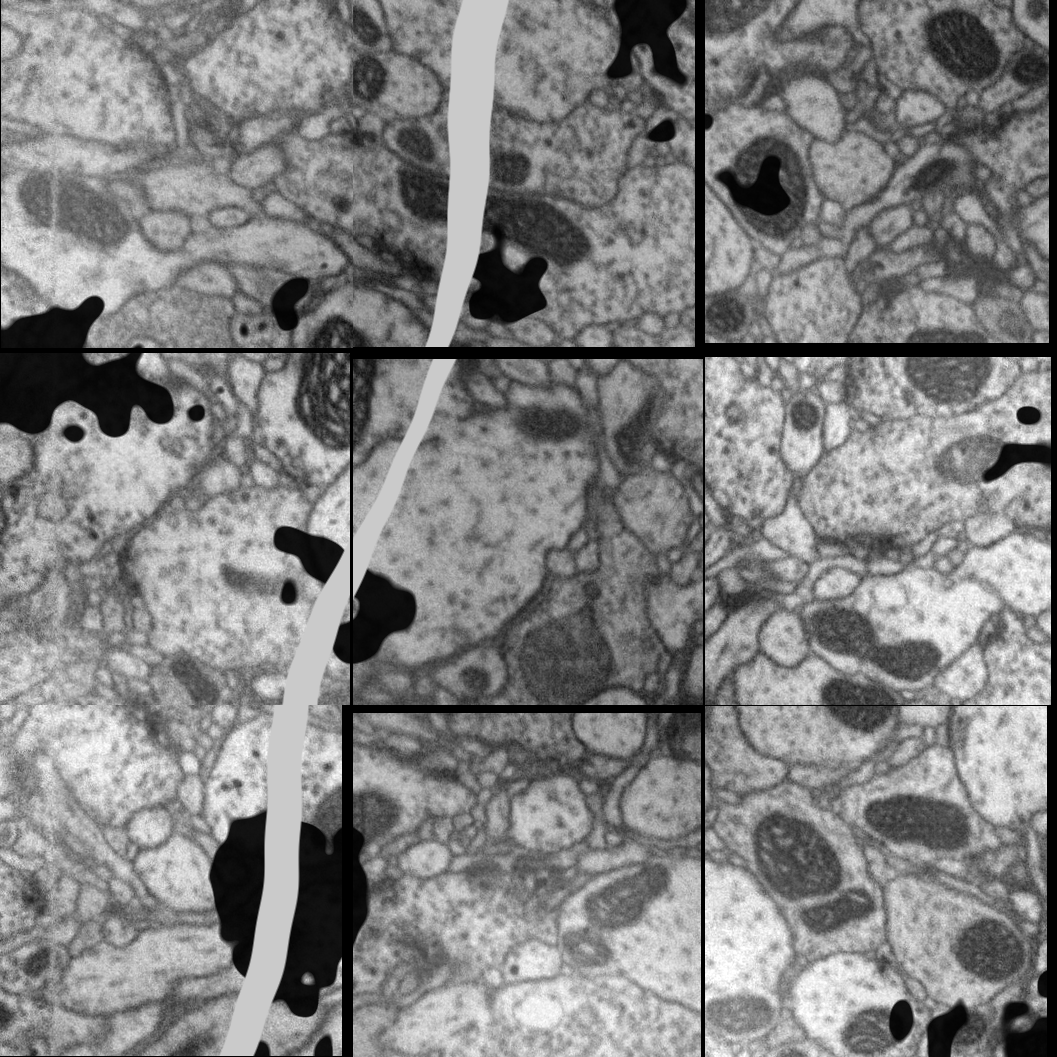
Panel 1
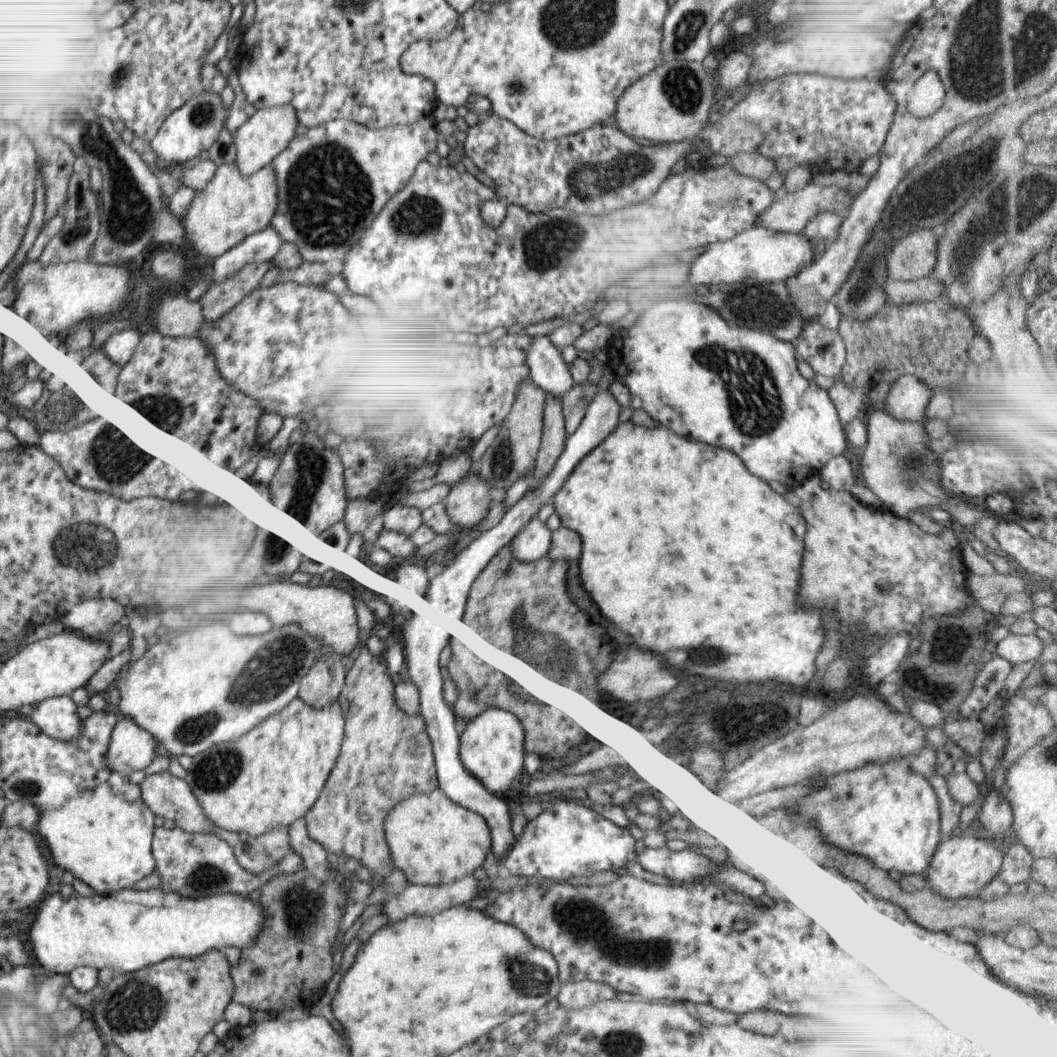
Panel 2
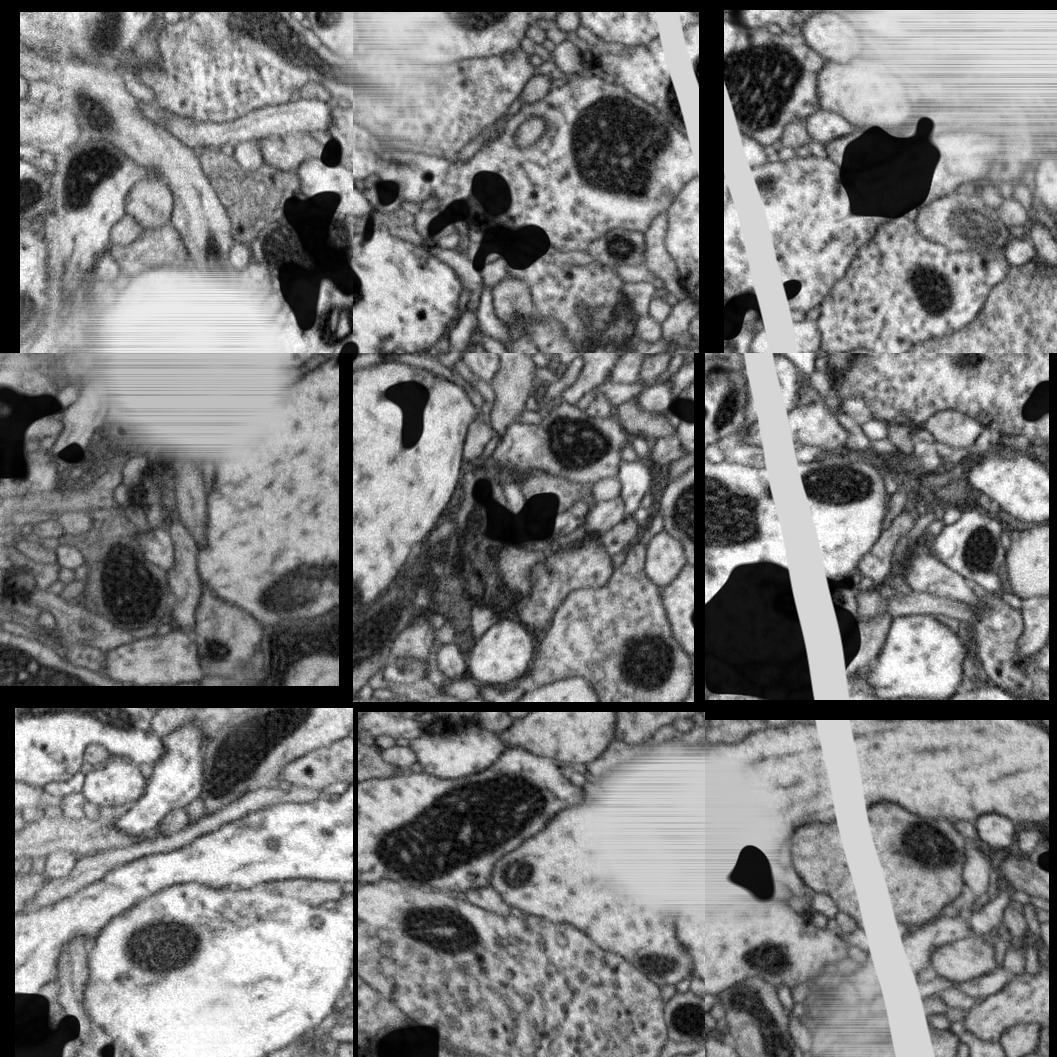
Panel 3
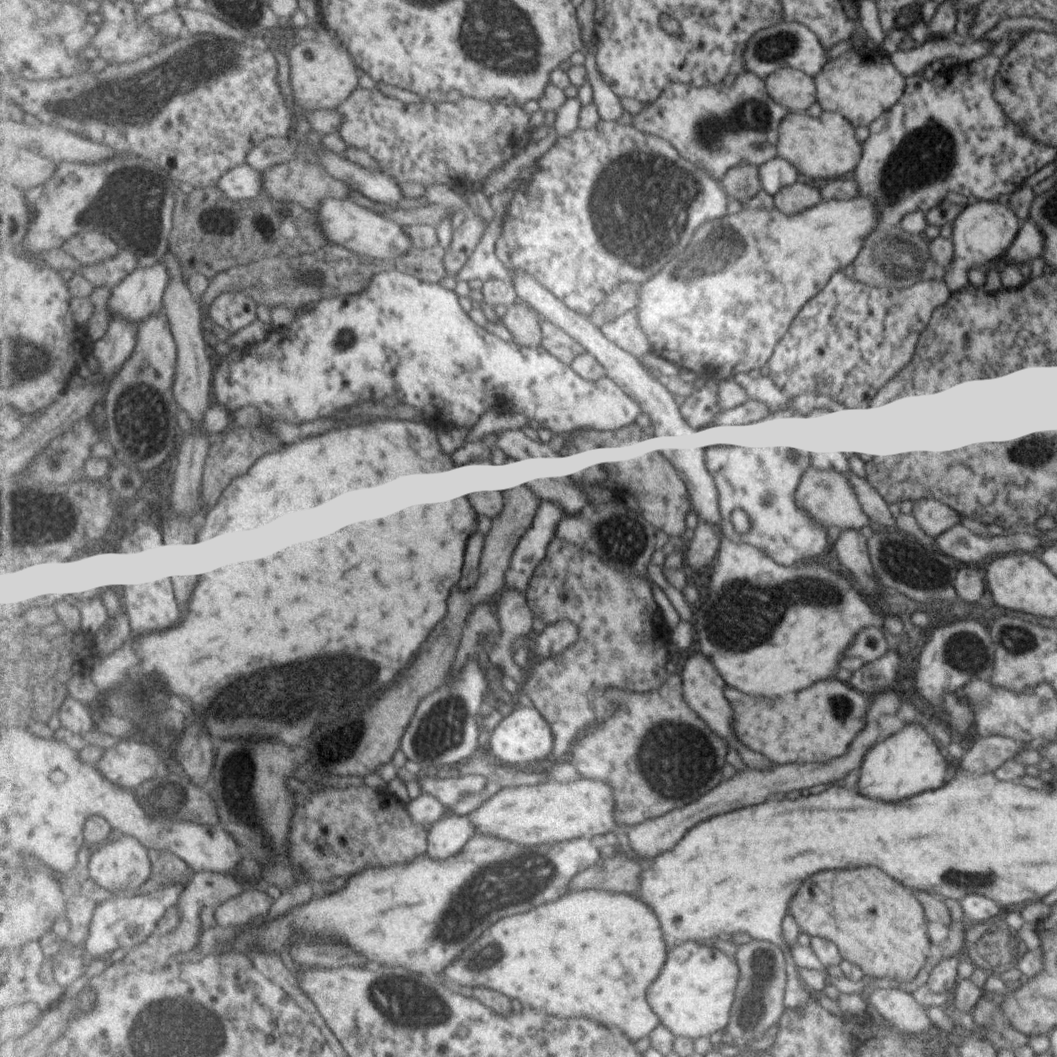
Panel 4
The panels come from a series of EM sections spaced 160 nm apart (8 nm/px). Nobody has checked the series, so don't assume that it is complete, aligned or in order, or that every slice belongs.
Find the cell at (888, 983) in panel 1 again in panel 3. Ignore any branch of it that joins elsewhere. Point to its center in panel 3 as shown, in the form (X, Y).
(718, 942)

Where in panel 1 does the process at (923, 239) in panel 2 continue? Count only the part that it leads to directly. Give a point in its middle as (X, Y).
(168, 229)

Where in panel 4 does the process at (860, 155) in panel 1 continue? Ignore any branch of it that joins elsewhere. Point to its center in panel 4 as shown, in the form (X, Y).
(824, 146)

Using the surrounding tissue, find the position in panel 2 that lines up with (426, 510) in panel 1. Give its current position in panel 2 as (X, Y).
(697, 500)

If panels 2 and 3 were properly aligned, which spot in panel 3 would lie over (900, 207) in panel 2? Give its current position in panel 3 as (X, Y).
(165, 147)

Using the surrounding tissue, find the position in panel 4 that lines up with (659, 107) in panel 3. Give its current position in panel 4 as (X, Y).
(660, 156)

